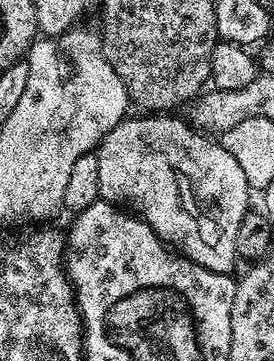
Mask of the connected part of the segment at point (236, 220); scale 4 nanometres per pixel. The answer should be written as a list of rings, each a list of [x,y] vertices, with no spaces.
[[[140,114],[137,120],[125,118],[120,123],[110,129],[105,134],[103,140],[100,141],[95,149],[96,161],[98,162],[98,186],[100,187],[100,199],[108,201],[109,204],[123,206],[125,209],[131,210],[141,220],[148,223],[154,230],[154,234],[159,236],[165,244],[171,246],[179,255],[188,257],[198,266],[202,266],[206,270],[214,270],[215,272],[231,273],[237,259],[236,255],[236,239],[238,238],[238,226],[242,222],[242,218],[250,211],[248,204],[248,195],[250,189],[248,187],[248,179],[246,174],[242,174],[242,166],[238,166],[238,162],[234,162],[234,158],[226,151],[219,142],[209,138],[207,135],[201,134],[197,129],[193,128],[191,123],[175,120],[172,114]]]

